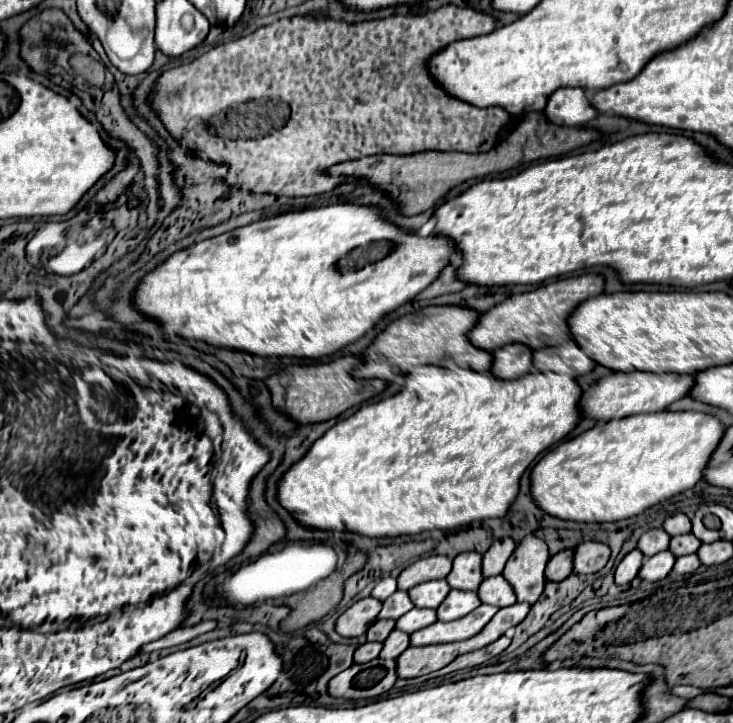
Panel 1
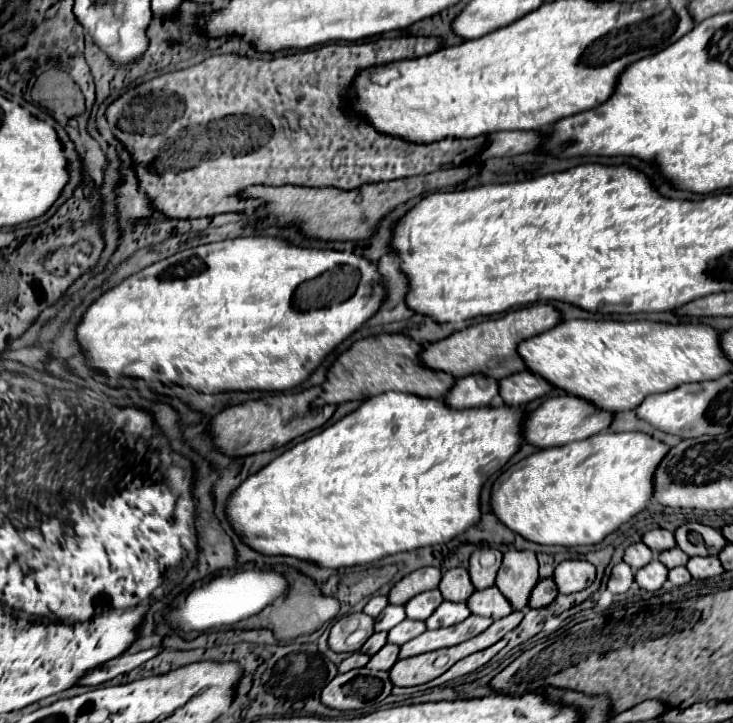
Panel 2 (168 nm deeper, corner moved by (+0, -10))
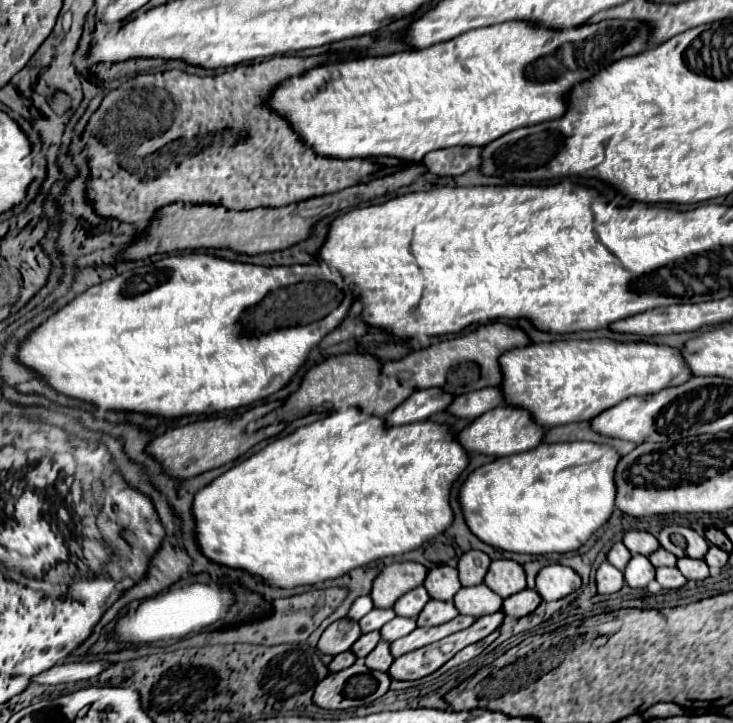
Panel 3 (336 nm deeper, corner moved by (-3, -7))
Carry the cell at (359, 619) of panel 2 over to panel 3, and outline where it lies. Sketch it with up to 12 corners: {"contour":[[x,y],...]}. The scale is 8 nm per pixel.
{"contour":[[336,620],[320,636],[318,650],[336,656],[362,636],[358,622]]}

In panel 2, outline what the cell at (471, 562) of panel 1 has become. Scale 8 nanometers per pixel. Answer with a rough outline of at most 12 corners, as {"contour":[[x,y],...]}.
{"contour":[[463,567],[443,573],[439,591],[447,601],[467,601],[475,591]]}

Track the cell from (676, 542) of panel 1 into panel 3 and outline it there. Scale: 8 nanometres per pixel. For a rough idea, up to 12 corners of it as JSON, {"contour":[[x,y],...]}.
{"contour":[[664,548],[648,556],[650,564],[674,566],[676,556],[666,552]]}

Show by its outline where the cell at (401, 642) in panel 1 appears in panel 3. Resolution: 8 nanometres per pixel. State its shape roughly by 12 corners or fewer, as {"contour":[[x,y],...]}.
{"contour":[[380,642],[368,656],[370,670],[388,672],[394,658],[388,642]]}

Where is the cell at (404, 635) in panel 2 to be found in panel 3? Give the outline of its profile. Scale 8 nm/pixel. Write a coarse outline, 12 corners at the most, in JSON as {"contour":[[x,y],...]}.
{"contour":[[394,618],[380,628],[386,642],[398,640],[416,628],[414,618]]}

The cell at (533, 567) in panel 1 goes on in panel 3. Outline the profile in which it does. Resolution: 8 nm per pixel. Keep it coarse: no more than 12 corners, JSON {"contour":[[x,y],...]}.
{"contour":[[494,560],[484,584],[506,598],[526,588],[520,564]]}

